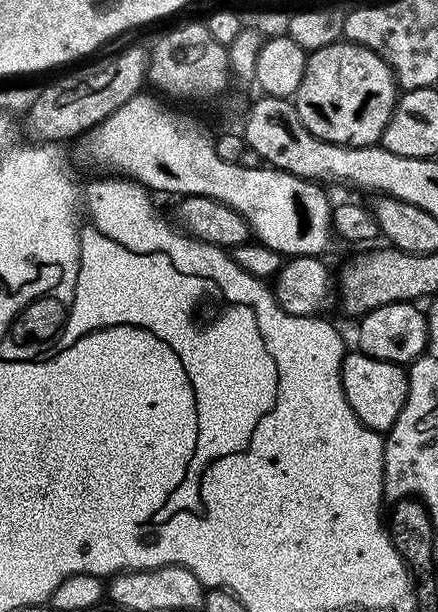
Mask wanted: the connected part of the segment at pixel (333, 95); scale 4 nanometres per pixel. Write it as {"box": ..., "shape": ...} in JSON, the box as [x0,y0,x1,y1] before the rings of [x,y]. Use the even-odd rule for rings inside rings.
{"box":[295,42,398,148],"shape":[[[338,42],[308,53],[295,103],[303,126],[320,140],[368,148],[380,141],[398,95],[397,77],[385,59],[361,44]]]}

